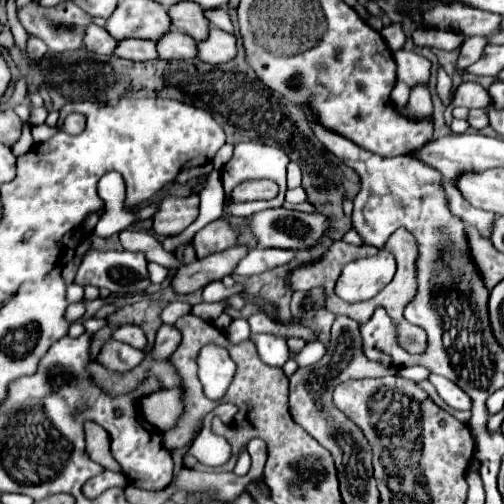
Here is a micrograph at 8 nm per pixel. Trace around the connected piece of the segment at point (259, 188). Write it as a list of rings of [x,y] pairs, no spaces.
[[[252,180],[252,182],[240,182],[232,190],[232,198],[236,202],[246,200],[270,200],[278,194],[278,186],[271,180]]]

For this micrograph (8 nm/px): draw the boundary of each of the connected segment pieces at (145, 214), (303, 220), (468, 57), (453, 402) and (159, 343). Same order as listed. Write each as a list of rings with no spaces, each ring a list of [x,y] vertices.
[[[108,172],[100,178],[98,182],[98,195],[104,200],[104,212],[94,228],[94,234],[100,238],[110,238],[122,230],[126,230],[134,220],[146,220],[152,218],[158,202],[156,204],[144,204],[136,212],[136,216],[124,206],[126,186],[118,172]]]
[[[272,208],[246,218],[250,232],[264,248],[302,250],[312,246],[326,232],[322,214],[304,214],[288,208]]]
[[[466,38],[466,42],[462,44],[462,48],[460,48],[460,56],[458,56],[458,62],[456,62],[456,66],[460,68],[460,70],[464,70],[464,68],[468,68],[470,64],[474,64],[480,56],[482,56],[482,50],[484,50],[484,46],[486,46],[486,40],[484,38]]]
[[[430,374],[428,380],[434,384],[436,392],[440,394],[440,398],[454,410],[470,410],[470,398],[454,384],[450,382],[448,378],[444,376],[438,376],[438,374]]]
[[[164,324],[156,334],[154,348],[150,350],[150,356],[154,360],[164,360],[164,358],[168,358],[168,354],[172,354],[176,350],[178,342],[180,342],[180,332],[174,326]]]

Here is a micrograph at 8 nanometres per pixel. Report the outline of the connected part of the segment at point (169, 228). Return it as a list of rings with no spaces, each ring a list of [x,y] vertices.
[[[166,196],[154,216],[154,232],[162,236],[182,234],[198,218],[198,196]]]

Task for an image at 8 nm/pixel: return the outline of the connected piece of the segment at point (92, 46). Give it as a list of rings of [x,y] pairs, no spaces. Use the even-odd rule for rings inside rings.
[[[92,24],[88,26],[88,30],[84,32],[84,46],[90,52],[98,52],[98,54],[112,54],[112,50],[116,48],[116,40],[100,26]]]

